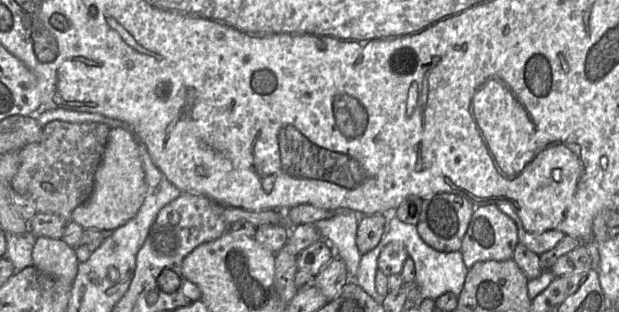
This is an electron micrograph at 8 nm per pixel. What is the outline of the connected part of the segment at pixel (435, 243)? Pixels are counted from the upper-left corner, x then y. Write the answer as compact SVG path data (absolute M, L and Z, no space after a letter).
M438 193L423 198L417 231L437 251L458 251L474 209L471 201L457 194Z

